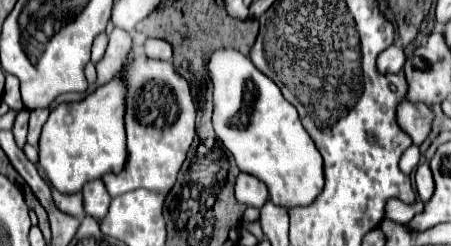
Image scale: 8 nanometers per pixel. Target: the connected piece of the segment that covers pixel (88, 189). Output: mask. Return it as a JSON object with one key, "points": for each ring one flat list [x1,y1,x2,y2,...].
{"points":[[102,179,88,181,82,187,82,195,84,195,84,211,86,211,86,215,92,215,94,219,102,219,108,213,110,195,104,189]]}

